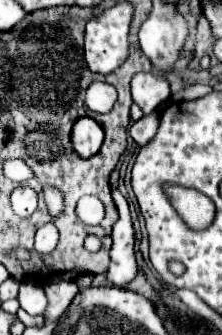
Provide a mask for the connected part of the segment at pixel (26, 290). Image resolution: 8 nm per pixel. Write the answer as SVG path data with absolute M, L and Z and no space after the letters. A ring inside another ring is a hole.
M21 285L19 289L19 303L29 315L45 315L47 297L41 287L37 285Z

